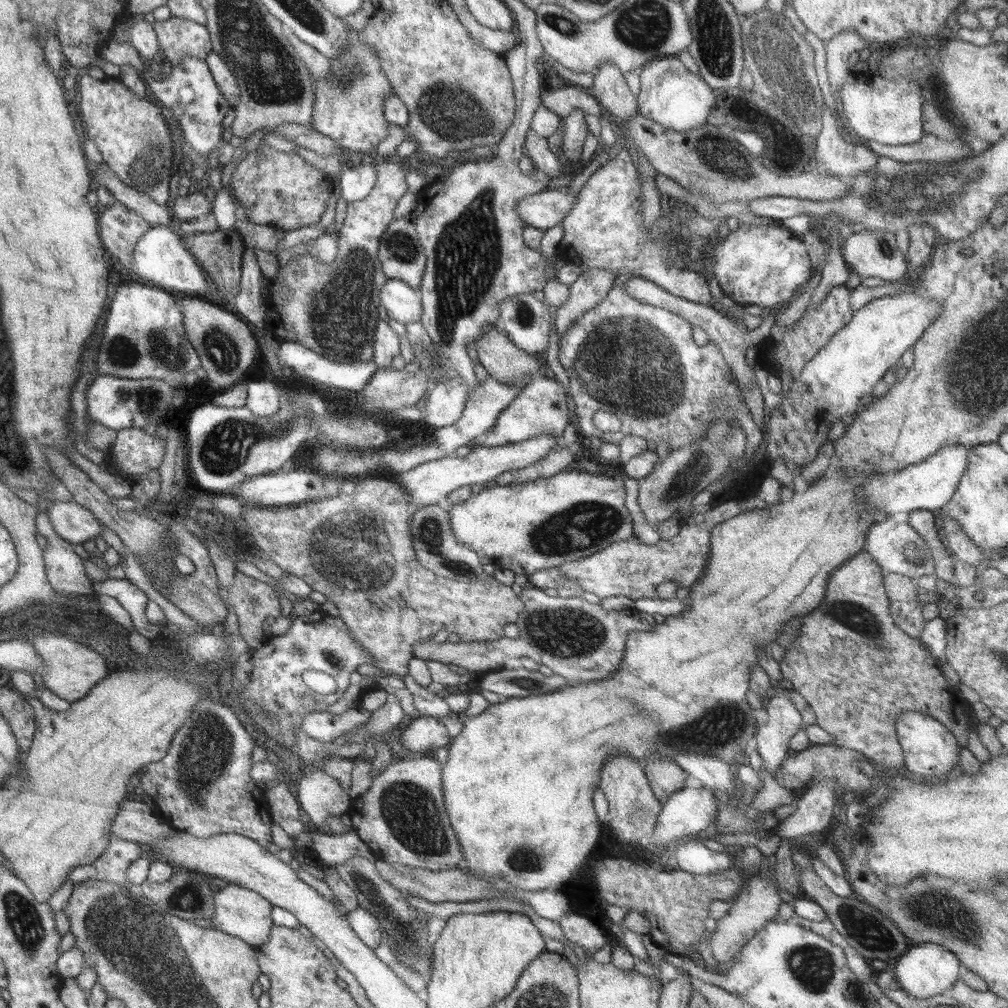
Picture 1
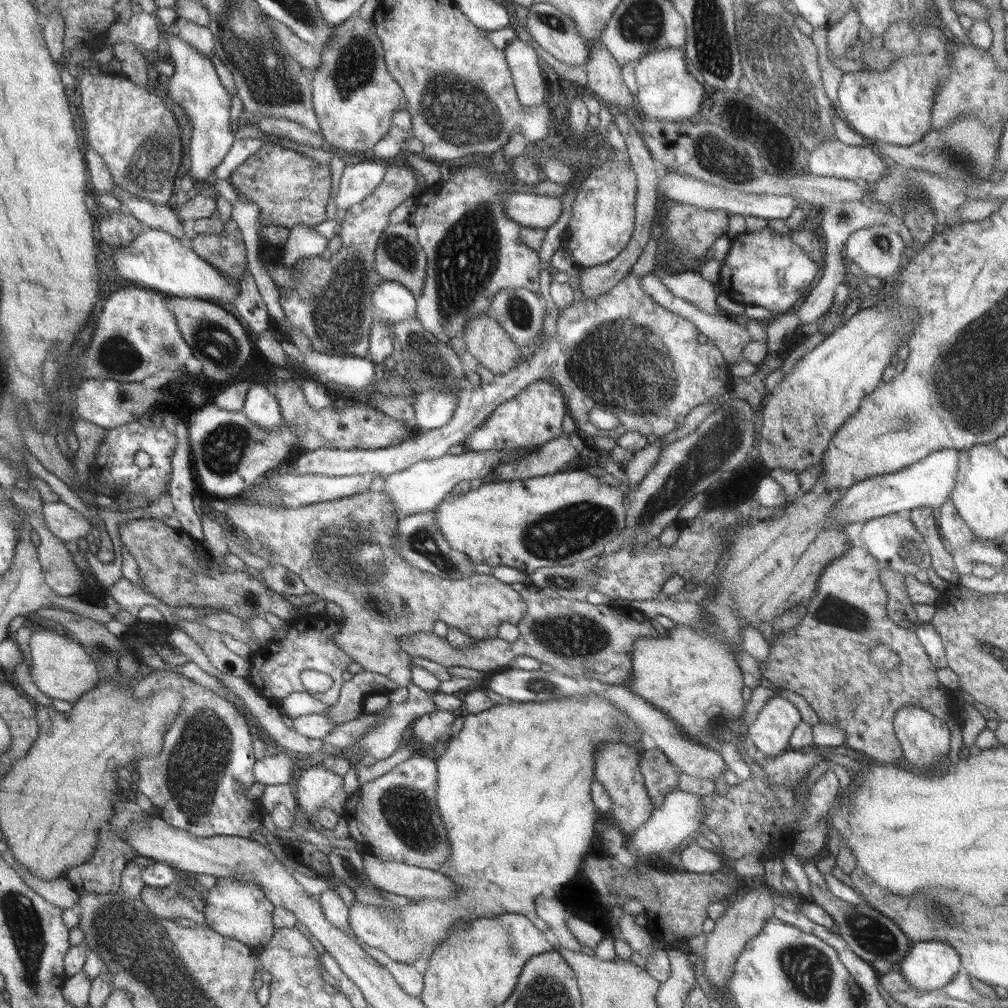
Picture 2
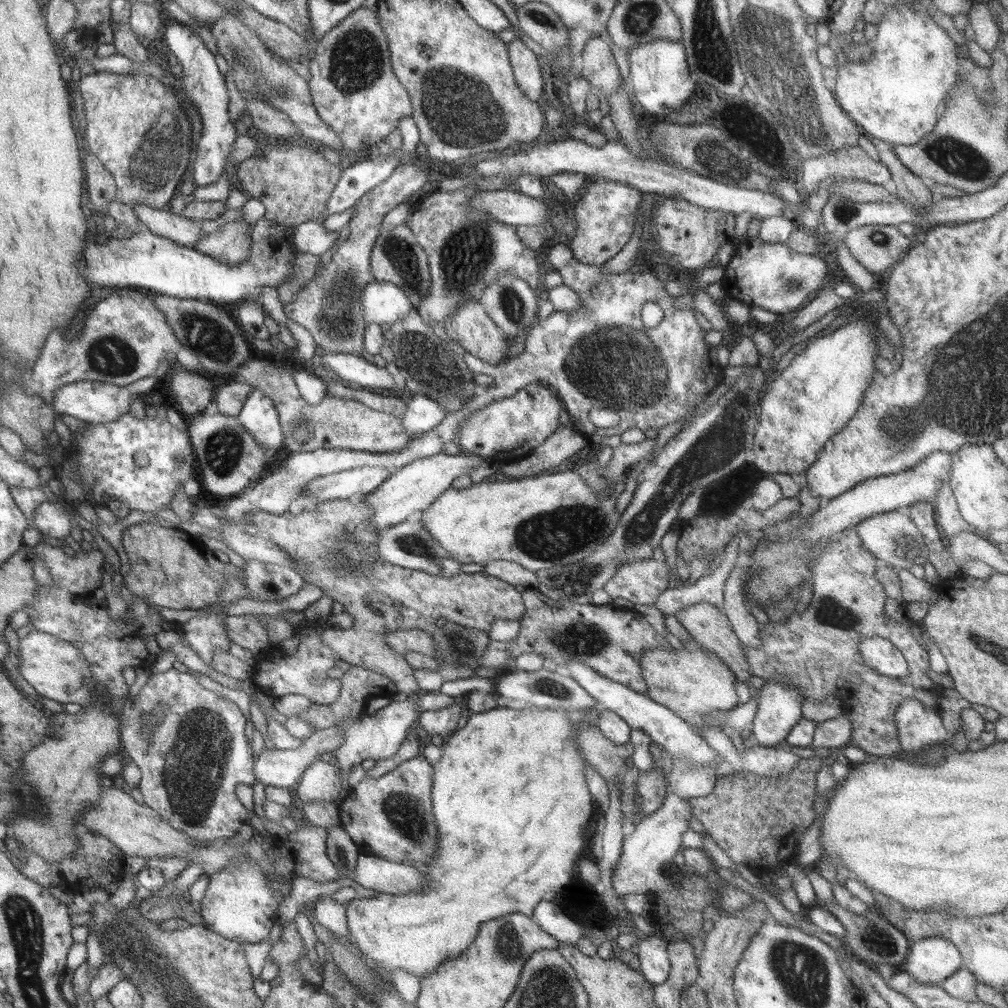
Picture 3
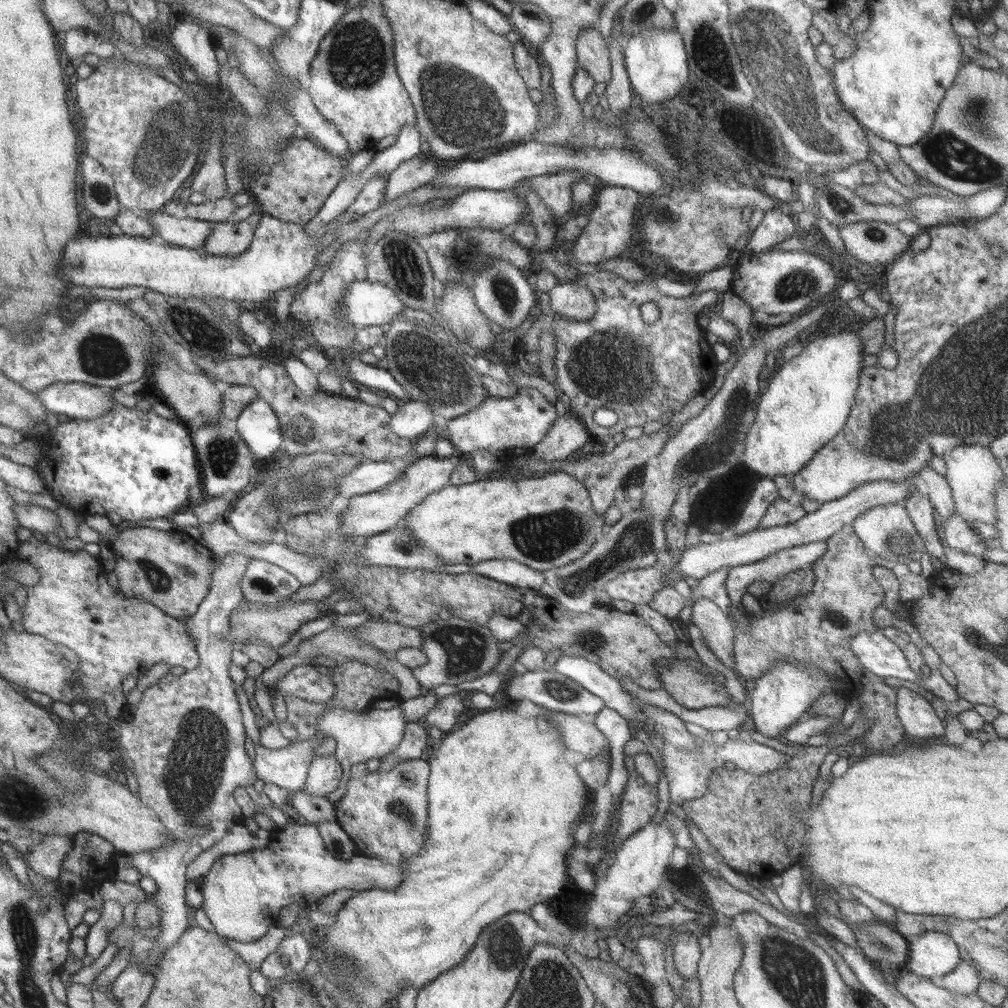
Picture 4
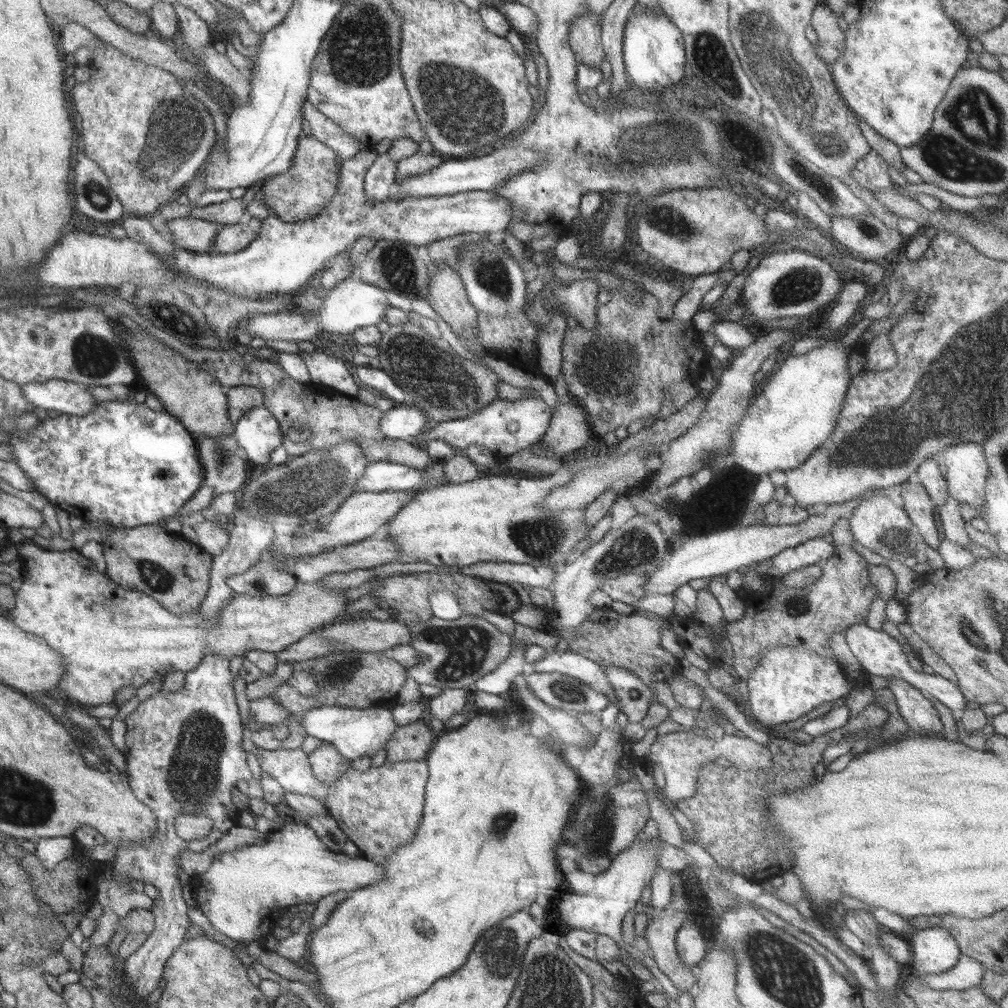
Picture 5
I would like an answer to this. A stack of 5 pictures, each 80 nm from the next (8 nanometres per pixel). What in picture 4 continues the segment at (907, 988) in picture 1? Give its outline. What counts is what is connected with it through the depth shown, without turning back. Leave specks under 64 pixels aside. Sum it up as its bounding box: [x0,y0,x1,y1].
[907,932,961,978]

